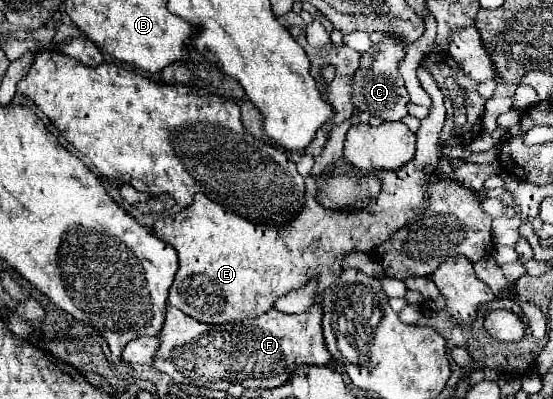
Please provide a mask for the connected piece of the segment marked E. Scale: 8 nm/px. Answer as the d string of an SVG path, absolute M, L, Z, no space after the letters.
M419 65L419 81L421 87L431 95L433 107L429 117L420 121L420 127L416 133L415 159L401 167L399 171L381 171L375 173L381 179L383 191L379 197L371 199L371 203L361 209L361 211L333 211L325 209L315 201L317 193L317 179L319 177L307 177L307 187L305 187L305 205L295 215L285 227L273 227L273 225L263 225L263 223L253 223L245 217L235 215L233 211L217 205L215 201L207 199L205 195L197 193L193 205L181 209L175 215L169 215L165 219L159 219L153 227L155 235L175 247L179 255L179 271L175 275L175 281L169 291L169 305L181 309L189 317L201 321L201 323L211 323L211 325L223 325L231 321L243 321L249 317L263 315L273 307L273 301L305 287L313 277L317 277L317 289L315 297L321 297L323 291L327 291L333 281L339 279L343 267L341 261L349 251L371 251L375 245L381 245L393 231L403 227L409 219L419 215L427 207L425 193L427 189L421 185L425 183L425 169L437 165L437 155L439 155L439 133L443 129L445 121L445 107L443 107L443 93L437 87L435 79L429 75L425 65Z

